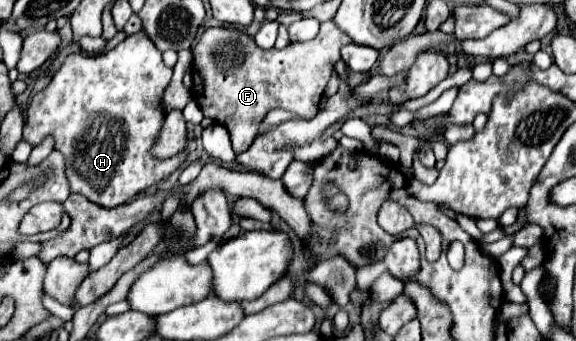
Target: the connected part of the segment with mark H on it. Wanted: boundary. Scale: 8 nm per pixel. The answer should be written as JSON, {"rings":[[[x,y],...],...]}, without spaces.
{"rings":[[[143,31],[129,35],[117,47],[99,57],[83,57],[81,53],[71,53],[61,69],[53,75],[51,83],[33,97],[27,109],[23,137],[33,145],[39,145],[47,133],[55,137],[55,149],[59,149],[67,159],[67,179],[71,183],[71,193],[79,193],[89,201],[95,201],[95,205],[103,205],[105,209],[123,205],[133,197],[143,195],[159,181],[167,179],[187,159],[185,149],[169,159],[157,159],[151,153],[165,123],[165,111],[161,103],[171,75],[173,69],[163,63],[161,51],[151,45],[149,37]]]}

